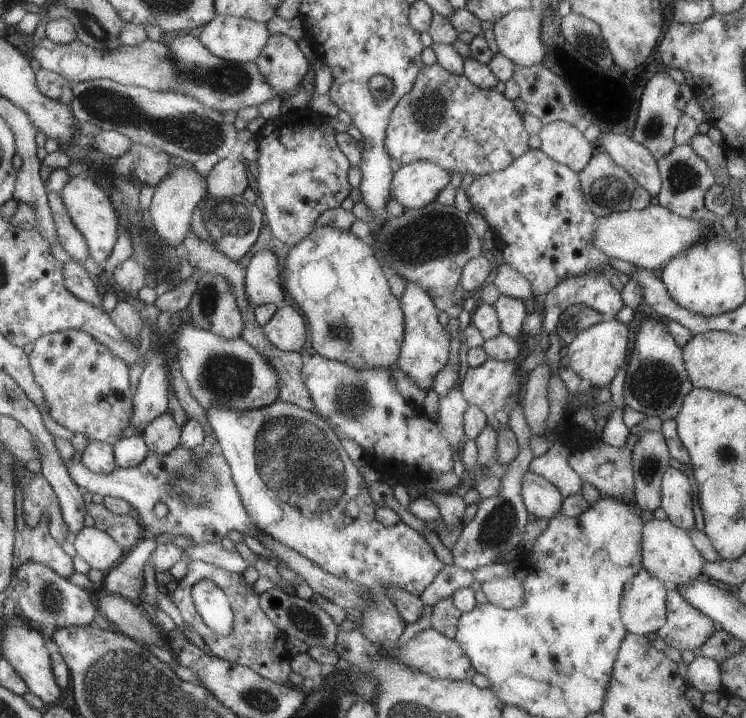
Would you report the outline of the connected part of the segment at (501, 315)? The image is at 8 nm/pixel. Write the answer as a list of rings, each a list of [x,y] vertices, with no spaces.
[[[501,295],[494,302],[493,308],[498,316],[501,333],[514,339],[521,338],[524,320],[530,312],[530,306],[518,298]]]

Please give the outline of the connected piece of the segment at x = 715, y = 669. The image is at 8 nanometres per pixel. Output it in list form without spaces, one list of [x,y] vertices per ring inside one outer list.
[[[699,656],[688,662],[688,685],[694,686],[701,692],[717,691],[721,692],[720,666],[712,658]]]

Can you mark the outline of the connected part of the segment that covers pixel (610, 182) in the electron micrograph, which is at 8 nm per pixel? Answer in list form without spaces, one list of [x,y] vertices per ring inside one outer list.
[[[608,152],[593,156],[578,177],[583,200],[598,217],[631,209],[636,180]]]

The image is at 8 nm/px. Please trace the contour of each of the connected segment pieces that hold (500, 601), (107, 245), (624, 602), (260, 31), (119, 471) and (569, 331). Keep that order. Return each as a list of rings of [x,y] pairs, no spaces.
[[[517,575],[509,578],[493,578],[482,582],[481,588],[491,604],[505,610],[516,608],[524,602],[524,591]]]
[[[70,177],[70,180],[59,194],[62,196],[62,201],[68,210],[68,215],[72,218],[72,222],[76,224],[76,228],[86,238],[91,255],[90,265],[104,265],[110,254],[112,254],[120,233],[120,220],[118,220],[116,208],[112,204],[112,200],[108,198],[106,190],[102,190],[102,186],[96,184],[92,178]]]
[[[644,568],[627,580],[620,598],[621,620],[627,633],[647,635],[664,626],[668,588]]]
[[[223,15],[204,24],[199,36],[214,56],[236,63],[253,62],[270,38],[266,23]]]
[[[183,442],[170,454],[149,452],[146,460],[131,468],[118,467],[110,474],[96,474],[88,470],[80,458],[64,459],[78,487],[84,487],[100,496],[112,496],[130,502],[140,515],[143,529],[157,538],[161,535],[189,539],[191,545],[222,543],[228,532],[236,530],[258,539],[260,530],[252,524],[234,484],[228,462],[218,452],[208,453],[206,458],[195,458],[192,449]]]
[[[573,305],[562,312],[557,324],[557,334],[564,345],[570,344],[580,334],[580,330],[586,330],[594,324],[604,322],[604,314],[596,312],[585,305]]]

